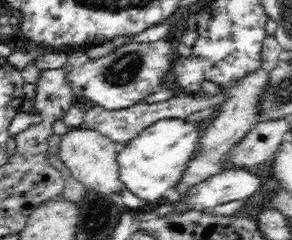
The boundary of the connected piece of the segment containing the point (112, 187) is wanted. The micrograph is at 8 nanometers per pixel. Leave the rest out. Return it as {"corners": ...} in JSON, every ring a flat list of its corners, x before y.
{"corners":[[78,126,69,128,60,136,57,156,73,177,84,186,98,193,115,196,123,187,123,183,119,180,118,153,114,147,116,147,114,142,99,131]]}

